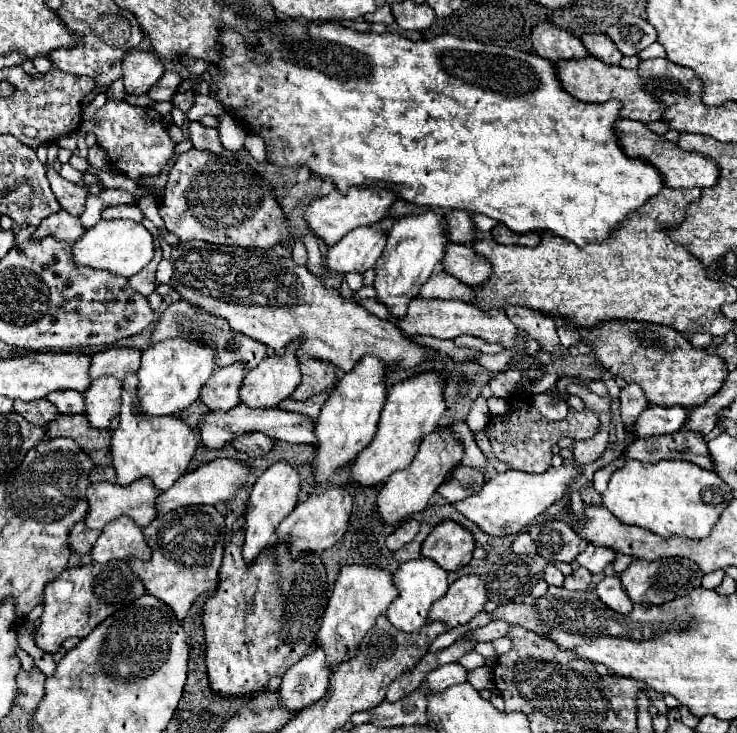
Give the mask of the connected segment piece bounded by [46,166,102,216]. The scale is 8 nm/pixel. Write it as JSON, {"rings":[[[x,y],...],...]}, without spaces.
{"rings":[[[46,166],[46,174],[48,174],[48,180],[50,180],[50,186],[52,186],[52,192],[54,192],[56,200],[60,202],[60,206],[62,206],[64,210],[68,210],[68,212],[74,214],[74,216],[80,216],[80,214],[82,214],[88,192],[91,194],[101,192],[100,185],[102,182],[98,177],[97,184],[80,186],[80,184],[72,184],[72,182],[64,180],[64,178],[54,170],[54,166]]]}

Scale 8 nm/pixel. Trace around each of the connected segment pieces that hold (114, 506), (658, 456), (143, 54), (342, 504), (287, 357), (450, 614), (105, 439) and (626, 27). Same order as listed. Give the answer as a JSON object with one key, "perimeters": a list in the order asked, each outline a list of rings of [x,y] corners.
{"perimeters":[[[[140,478],[128,486],[120,486],[120,484],[112,484],[112,482],[100,482],[100,484],[92,484],[86,492],[88,496],[88,504],[90,504],[90,514],[86,516],[86,524],[88,528],[94,528],[94,530],[102,530],[108,522],[112,522],[114,518],[126,514],[130,518],[134,518],[134,522],[140,526],[140,528],[146,528],[156,516],[156,498],[158,498],[158,490],[156,486],[152,484],[150,478]]],[[[686,428],[668,436],[650,436],[644,440],[636,438],[628,446],[626,458],[652,462],[652,464],[660,460],[686,460],[714,472],[716,468],[708,452],[708,442],[704,438],[706,438],[704,434]]],[[[134,50],[122,60],[122,80],[128,94],[148,92],[164,74],[164,66],[154,52]]],[[[330,486],[320,494],[310,494],[306,502],[296,504],[296,508],[280,522],[276,530],[278,542],[288,542],[294,558],[304,550],[322,552],[334,546],[344,536],[350,512],[352,512],[352,496],[344,486]]],[[[296,338],[288,344],[284,354],[266,356],[254,370],[250,370],[242,382],[240,400],[250,408],[272,408],[280,400],[292,396],[300,384],[298,348],[302,340]]],[[[462,576],[454,584],[450,584],[448,592],[440,600],[436,600],[428,622],[442,620],[450,628],[456,628],[458,624],[470,622],[484,608],[486,600],[486,588],[480,576]]],[[[58,414],[52,424],[46,426],[48,436],[70,436],[74,438],[84,452],[94,460],[96,466],[108,466],[112,464],[112,452],[110,452],[110,430],[98,430],[88,424],[88,416],[76,414],[76,416],[64,416]]],[[[624,14],[618,24],[608,28],[606,34],[614,40],[614,44],[624,56],[640,54],[646,46],[658,40],[658,32],[652,28],[652,24],[632,14]]]]}

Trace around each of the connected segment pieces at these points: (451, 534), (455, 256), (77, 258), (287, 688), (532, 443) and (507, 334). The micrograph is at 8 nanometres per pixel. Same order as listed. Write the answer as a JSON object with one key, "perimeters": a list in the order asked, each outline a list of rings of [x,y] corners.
{"perimeters":[[[[442,520],[422,544],[422,556],[434,560],[444,570],[460,570],[472,560],[474,534],[454,520]]],[[[448,242],[442,264],[448,274],[472,288],[484,284],[492,276],[492,264],[480,254],[476,254],[470,244],[464,246]]],[[[100,220],[94,228],[86,230],[78,242],[74,242],[74,262],[130,278],[150,264],[154,250],[156,238],[144,228],[144,224],[134,220]]],[[[314,648],[298,664],[290,666],[282,676],[280,698],[292,712],[298,712],[320,700],[328,688],[330,664],[322,648]]],[[[514,394],[510,398],[510,406],[504,414],[500,416],[490,416],[488,426],[484,428],[490,446],[492,446],[492,454],[508,464],[512,470],[522,470],[522,472],[544,472],[550,466],[552,460],[552,446],[558,444],[558,440],[562,438],[572,438],[572,440],[584,440],[584,438],[592,438],[600,428],[600,420],[596,416],[596,412],[592,412],[588,406],[578,412],[578,410],[570,410],[568,416],[564,420],[548,420],[546,416],[542,416],[532,402],[528,400],[528,396],[524,394]]],[[[366,298],[358,302],[364,310],[372,312],[374,316],[378,316],[380,320],[388,320],[394,322],[406,336],[412,334],[426,334],[426,336],[436,336],[440,340],[444,338],[458,338],[462,334],[472,334],[478,338],[484,338],[486,342],[500,342],[504,344],[504,348],[514,348],[514,338],[520,332],[502,310],[488,310],[484,312],[482,308],[464,304],[464,302],[456,302],[456,300],[422,300],[422,298],[414,298],[408,304],[408,312],[402,318],[394,318],[388,310],[388,306],[384,306],[382,302],[378,302],[376,298]]]]}

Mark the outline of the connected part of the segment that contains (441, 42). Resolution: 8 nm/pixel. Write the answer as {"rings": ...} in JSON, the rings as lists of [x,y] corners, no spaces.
{"rings":[[[282,20],[280,24],[270,24],[270,28],[262,30],[258,38],[260,42],[256,46],[244,46],[240,34],[232,30],[222,32],[220,42],[224,44],[224,58],[220,60],[218,66],[224,68],[226,74],[220,74],[216,68],[210,68],[212,80],[216,84],[218,100],[226,108],[234,110],[234,116],[240,124],[246,124],[250,132],[256,132],[264,138],[268,160],[280,166],[296,166],[296,164],[308,166],[312,172],[320,174],[322,178],[330,176],[342,194],[346,194],[350,186],[376,184],[394,190],[396,196],[414,202],[418,206],[480,212],[506,224],[508,228],[512,228],[512,232],[518,234],[552,230],[554,234],[578,246],[586,246],[592,242],[600,244],[610,240],[610,236],[620,228],[620,224],[626,220],[628,214],[636,212],[640,206],[644,206],[644,202],[650,200],[650,196],[658,196],[658,192],[664,188],[658,168],[650,168],[646,160],[630,158],[620,148],[614,124],[622,118],[620,116],[622,104],[616,100],[608,100],[604,104],[590,104],[590,102],[576,100],[562,88],[556,66],[540,58],[538,54],[488,46],[476,40],[462,40],[450,34],[442,34],[432,40],[412,42],[400,34],[390,34],[390,32],[362,34],[344,28],[336,22],[314,24],[302,20]]]}

